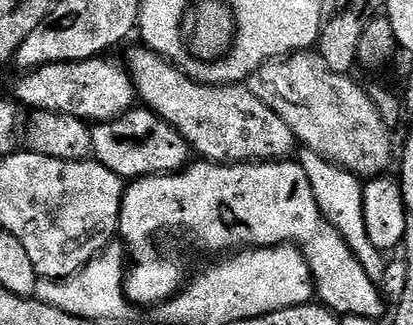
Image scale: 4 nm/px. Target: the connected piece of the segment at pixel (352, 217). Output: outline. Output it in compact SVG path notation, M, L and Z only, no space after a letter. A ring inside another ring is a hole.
M311 156L308 161L308 172L312 191L316 195L316 203L323 217L334 230L341 235L354 252L354 258L364 267L369 277L381 279L388 261L368 239L367 228L364 225L364 205L362 203L363 182L346 169L325 161L322 157Z

